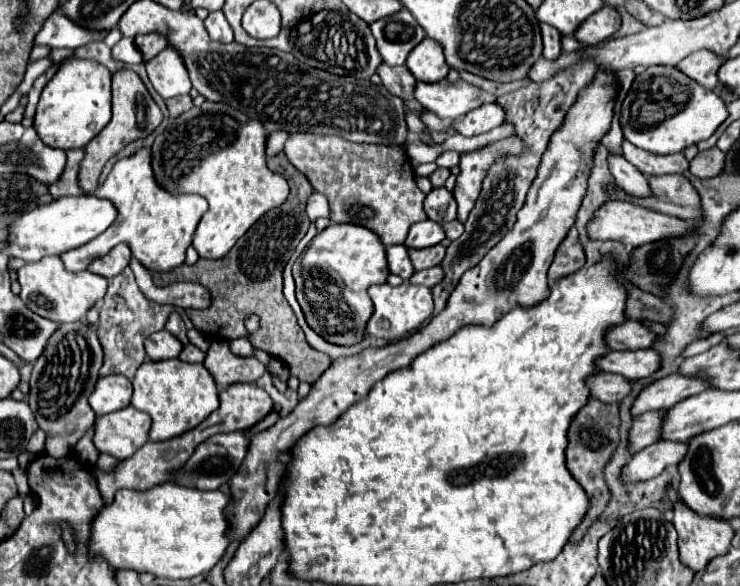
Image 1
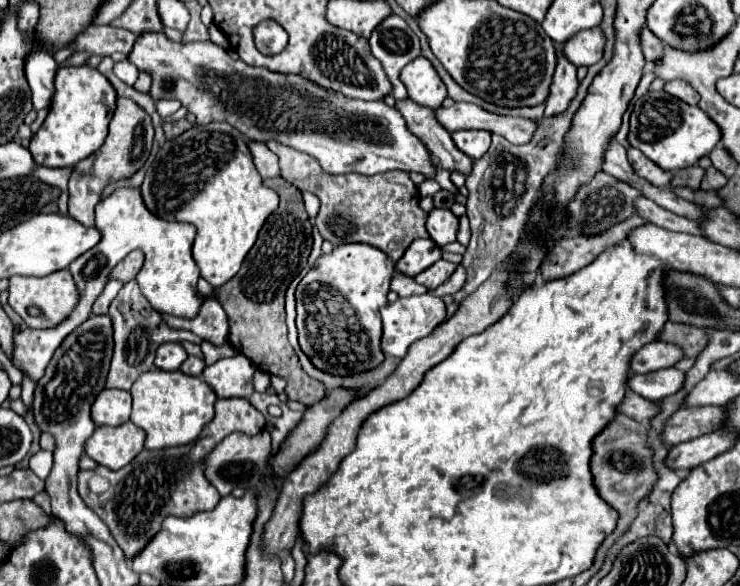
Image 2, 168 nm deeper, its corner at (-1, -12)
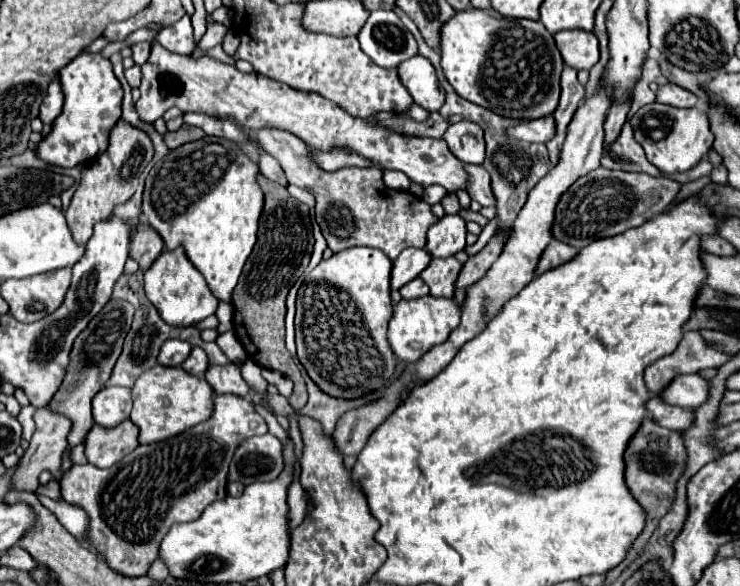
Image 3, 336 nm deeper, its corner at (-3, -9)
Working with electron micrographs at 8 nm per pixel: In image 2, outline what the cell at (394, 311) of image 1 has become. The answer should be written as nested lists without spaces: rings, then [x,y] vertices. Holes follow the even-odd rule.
[[[421,294],[421,296],[411,296],[411,298],[397,298],[397,302],[387,304],[381,308],[383,316],[383,338],[381,338],[381,350],[385,354],[403,358],[409,350],[409,346],[415,340],[421,340],[429,336],[443,320],[445,320],[445,304],[441,298],[433,294]]]

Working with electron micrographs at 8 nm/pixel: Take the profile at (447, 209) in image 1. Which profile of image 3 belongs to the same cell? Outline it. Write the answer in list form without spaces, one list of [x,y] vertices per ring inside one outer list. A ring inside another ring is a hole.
[[[445,215],[429,229],[425,249],[431,257],[451,257],[465,249],[465,235],[465,219],[459,215]]]

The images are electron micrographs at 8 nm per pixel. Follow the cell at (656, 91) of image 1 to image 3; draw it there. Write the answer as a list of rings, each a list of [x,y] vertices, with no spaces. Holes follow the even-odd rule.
[[[651,103],[641,107],[633,119],[631,127],[635,133],[635,141],[645,149],[647,159],[661,171],[661,173],[681,173],[695,167],[711,149],[713,133],[709,127],[709,115],[703,107],[689,107],[677,109],[671,105]]]

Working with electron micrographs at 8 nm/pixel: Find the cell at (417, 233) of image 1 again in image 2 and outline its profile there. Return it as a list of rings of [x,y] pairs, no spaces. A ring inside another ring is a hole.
[[[413,240],[413,244],[407,248],[405,256],[397,262],[397,270],[405,272],[407,276],[417,276],[431,264],[435,264],[441,258],[441,248],[433,244],[433,240]]]

